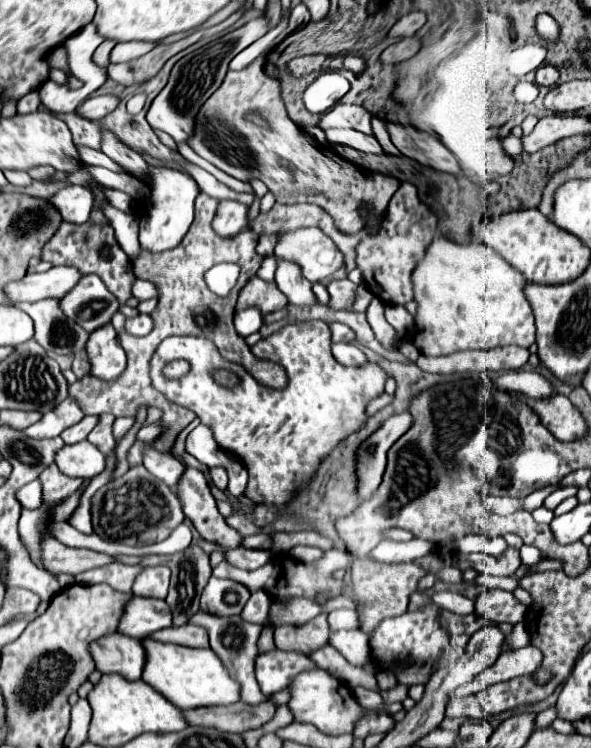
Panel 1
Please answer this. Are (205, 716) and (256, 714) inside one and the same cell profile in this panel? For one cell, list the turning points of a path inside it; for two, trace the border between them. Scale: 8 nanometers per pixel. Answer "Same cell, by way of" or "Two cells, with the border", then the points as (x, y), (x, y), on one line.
Same cell, by way of (230, 718)

